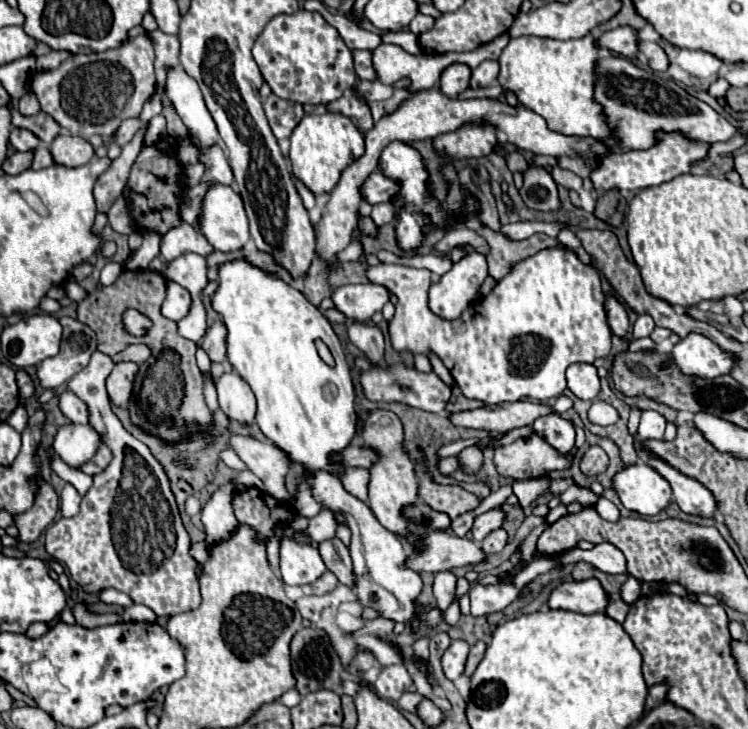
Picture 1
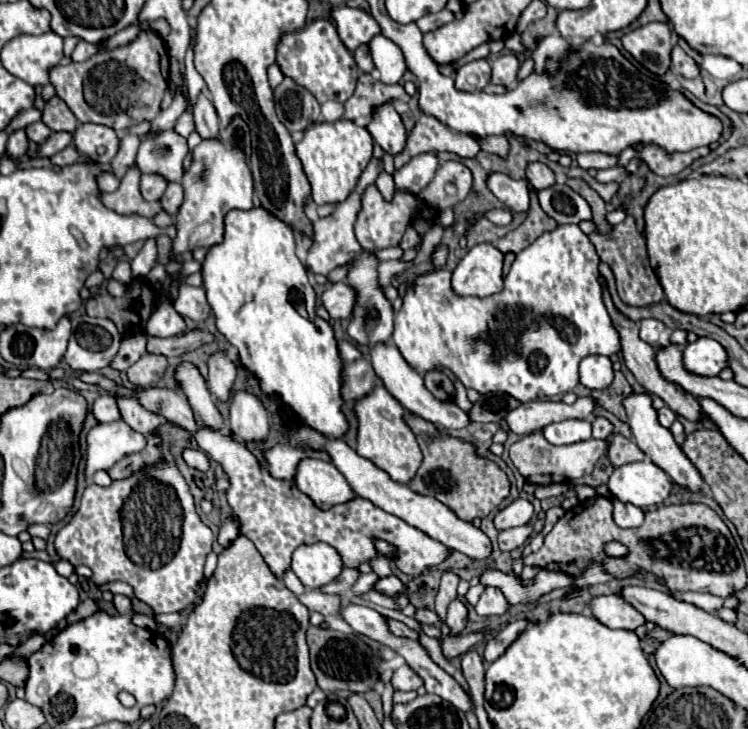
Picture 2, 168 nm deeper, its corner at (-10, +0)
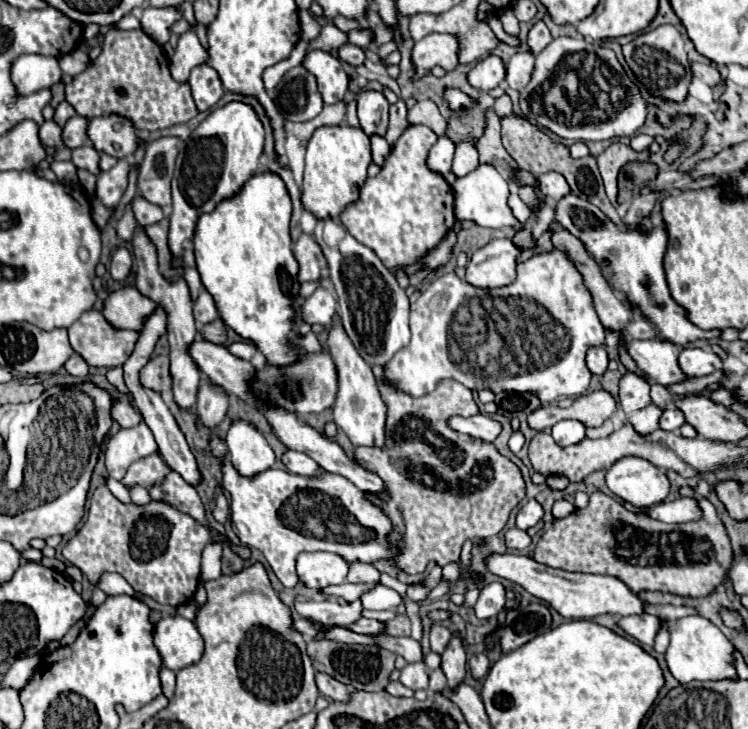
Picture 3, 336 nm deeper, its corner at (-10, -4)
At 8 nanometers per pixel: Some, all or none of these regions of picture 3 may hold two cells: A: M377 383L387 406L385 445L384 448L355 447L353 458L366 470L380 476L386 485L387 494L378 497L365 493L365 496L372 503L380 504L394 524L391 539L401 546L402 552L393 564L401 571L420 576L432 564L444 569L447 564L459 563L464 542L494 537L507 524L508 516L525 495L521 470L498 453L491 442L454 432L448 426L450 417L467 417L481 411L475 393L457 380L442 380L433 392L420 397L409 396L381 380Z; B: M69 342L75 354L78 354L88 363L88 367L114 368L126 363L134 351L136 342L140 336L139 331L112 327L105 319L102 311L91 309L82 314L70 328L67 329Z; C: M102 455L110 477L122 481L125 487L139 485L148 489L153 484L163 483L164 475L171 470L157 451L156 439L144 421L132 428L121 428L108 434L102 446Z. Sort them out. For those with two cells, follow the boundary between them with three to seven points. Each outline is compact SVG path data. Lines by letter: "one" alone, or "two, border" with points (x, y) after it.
A: one
B: one
C: two, border (157, 453), (151, 453), (136, 459), (127, 468), (121, 480)

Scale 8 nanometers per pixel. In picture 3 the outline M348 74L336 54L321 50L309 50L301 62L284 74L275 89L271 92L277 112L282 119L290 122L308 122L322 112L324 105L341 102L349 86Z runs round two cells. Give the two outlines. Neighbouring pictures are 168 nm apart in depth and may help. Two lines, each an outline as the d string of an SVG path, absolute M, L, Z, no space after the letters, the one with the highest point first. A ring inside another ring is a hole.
M321 49L309 50L301 65L315 76L324 105L334 105L343 100L349 91L349 77L336 54Z
M303 65L288 70L271 94L277 112L285 121L308 122L324 107L315 76Z

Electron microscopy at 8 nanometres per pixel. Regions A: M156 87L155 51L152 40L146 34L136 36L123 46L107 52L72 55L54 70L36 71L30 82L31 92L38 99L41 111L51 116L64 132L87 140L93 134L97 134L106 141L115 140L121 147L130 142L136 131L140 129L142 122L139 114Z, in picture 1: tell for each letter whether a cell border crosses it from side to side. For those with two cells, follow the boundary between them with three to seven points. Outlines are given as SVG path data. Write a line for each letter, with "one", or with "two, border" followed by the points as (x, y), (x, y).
A: two, border (138, 117), (127, 117), (117, 127), (114, 139)

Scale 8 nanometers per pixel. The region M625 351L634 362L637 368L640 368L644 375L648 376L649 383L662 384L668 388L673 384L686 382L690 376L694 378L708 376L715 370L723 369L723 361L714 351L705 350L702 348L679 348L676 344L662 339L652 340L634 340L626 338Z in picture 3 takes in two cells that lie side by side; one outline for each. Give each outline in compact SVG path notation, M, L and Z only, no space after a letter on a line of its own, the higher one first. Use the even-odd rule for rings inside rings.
M626 338L625 351L648 376L649 383L662 384L668 388L686 382L686 375L678 363L681 348L662 339L634 340Z
M682 347L678 357L678 363L683 372L694 378L708 376L715 370L723 369L723 361L714 351L702 348Z

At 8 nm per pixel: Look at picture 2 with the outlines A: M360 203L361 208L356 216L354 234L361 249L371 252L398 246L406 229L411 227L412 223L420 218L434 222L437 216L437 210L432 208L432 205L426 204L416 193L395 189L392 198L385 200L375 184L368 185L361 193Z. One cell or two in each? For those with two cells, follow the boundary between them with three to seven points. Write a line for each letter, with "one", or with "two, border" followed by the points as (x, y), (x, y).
A: one

